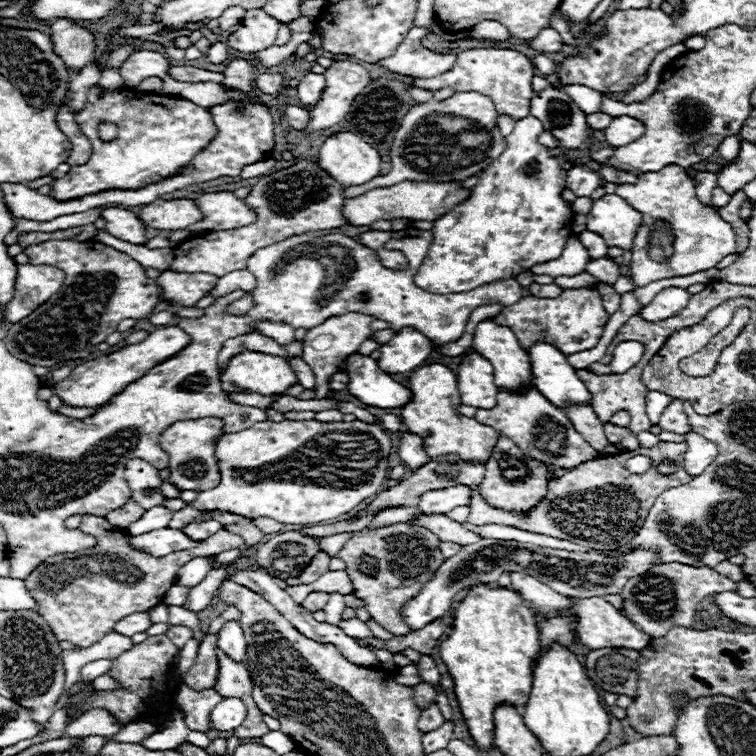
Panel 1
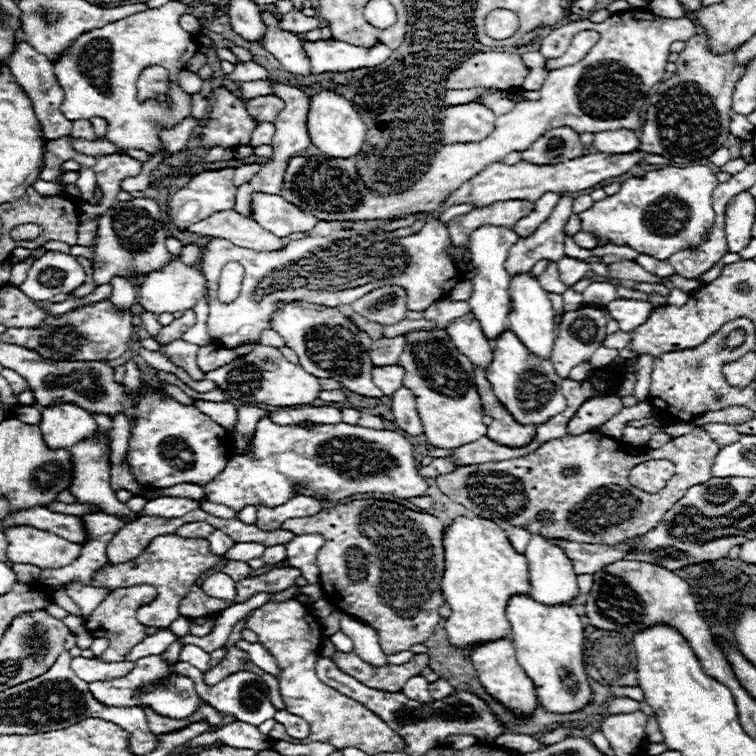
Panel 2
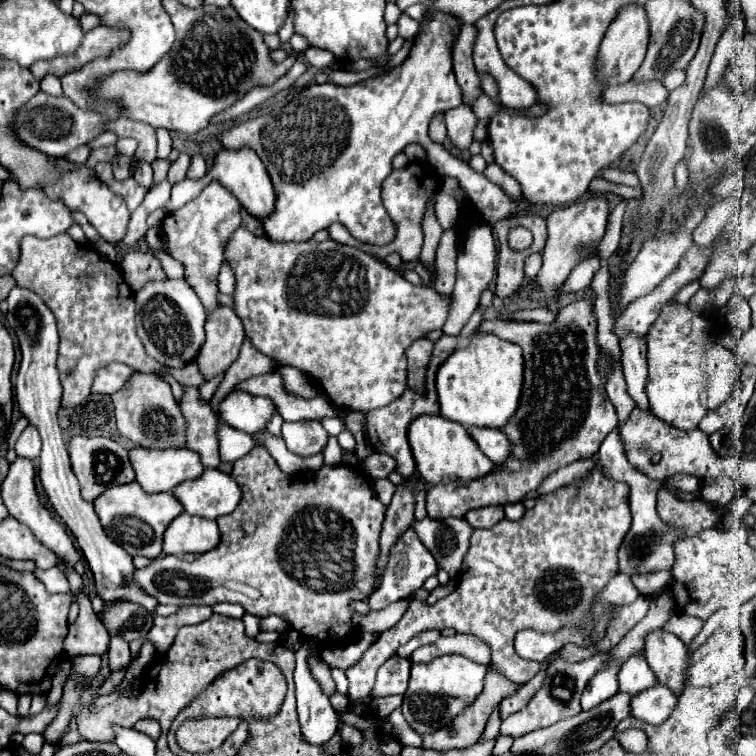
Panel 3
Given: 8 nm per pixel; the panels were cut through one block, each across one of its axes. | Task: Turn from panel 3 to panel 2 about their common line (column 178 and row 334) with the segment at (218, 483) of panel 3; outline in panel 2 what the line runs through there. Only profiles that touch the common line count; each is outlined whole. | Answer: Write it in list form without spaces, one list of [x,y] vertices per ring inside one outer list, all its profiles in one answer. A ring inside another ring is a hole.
[[[480,226],[478,230],[472,232],[470,236],[470,252],[472,252],[472,264],[476,264],[476,276],[472,278],[474,290],[468,300],[470,312],[480,320],[480,326],[484,328],[484,334],[490,340],[496,340],[502,332],[510,330],[508,324],[508,314],[510,314],[510,296],[508,296],[508,286],[510,286],[510,276],[504,270],[504,262],[508,256],[508,250],[512,244],[516,244],[518,234],[508,228],[496,228],[496,226]]]

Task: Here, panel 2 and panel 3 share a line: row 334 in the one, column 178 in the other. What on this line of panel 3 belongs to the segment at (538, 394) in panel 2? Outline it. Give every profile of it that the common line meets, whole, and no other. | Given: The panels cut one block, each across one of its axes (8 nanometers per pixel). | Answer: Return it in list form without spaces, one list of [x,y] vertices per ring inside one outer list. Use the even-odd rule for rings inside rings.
[[[136,482],[114,486],[106,490],[100,498],[94,500],[94,508],[104,526],[104,532],[116,544],[120,544],[126,552],[130,552],[130,556],[146,556],[146,558],[158,558],[162,554],[164,530],[176,516],[184,512],[176,496],[168,492],[148,494]]]

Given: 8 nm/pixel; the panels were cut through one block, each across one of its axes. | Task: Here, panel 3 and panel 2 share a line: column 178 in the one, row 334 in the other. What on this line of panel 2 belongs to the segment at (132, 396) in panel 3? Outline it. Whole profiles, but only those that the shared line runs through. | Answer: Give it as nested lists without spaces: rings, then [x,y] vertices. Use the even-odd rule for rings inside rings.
[[[418,330],[408,334],[408,346],[398,364],[404,368],[404,386],[416,396],[416,410],[430,446],[452,450],[486,436],[482,402],[474,384],[474,366],[448,340],[446,330]]]

